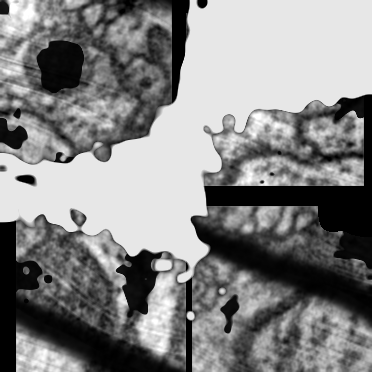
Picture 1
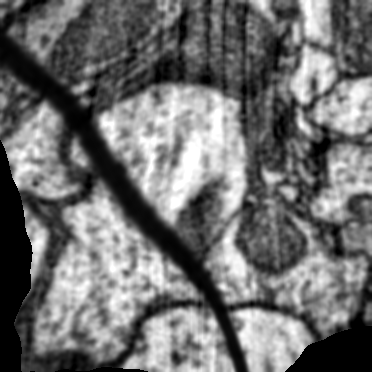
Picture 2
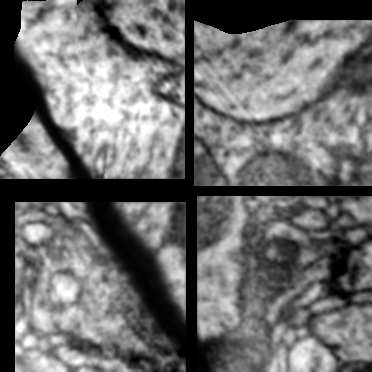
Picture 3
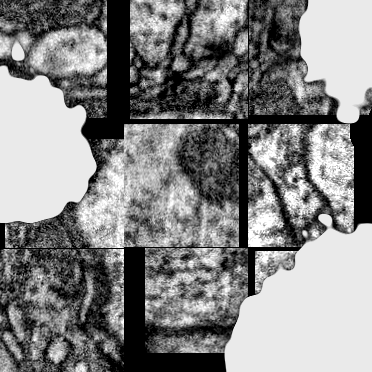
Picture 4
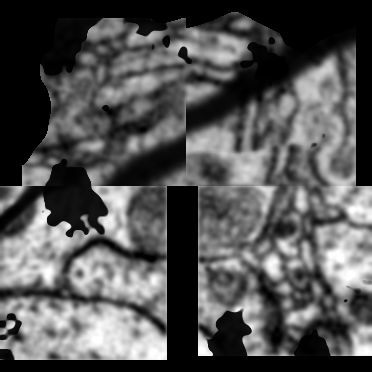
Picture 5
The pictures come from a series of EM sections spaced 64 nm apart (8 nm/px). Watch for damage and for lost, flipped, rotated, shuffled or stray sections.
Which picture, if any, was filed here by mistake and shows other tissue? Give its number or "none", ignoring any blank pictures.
none

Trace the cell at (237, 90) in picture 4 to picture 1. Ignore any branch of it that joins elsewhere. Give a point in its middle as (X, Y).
(91, 14)

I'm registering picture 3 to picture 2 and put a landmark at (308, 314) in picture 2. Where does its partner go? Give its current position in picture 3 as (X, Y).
(327, 103)

